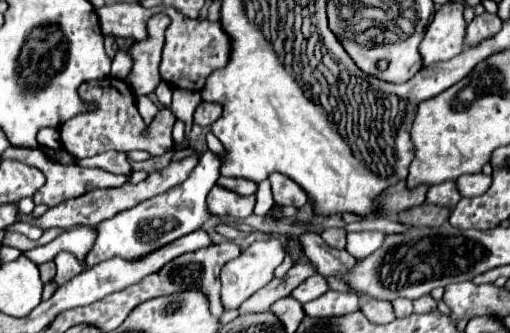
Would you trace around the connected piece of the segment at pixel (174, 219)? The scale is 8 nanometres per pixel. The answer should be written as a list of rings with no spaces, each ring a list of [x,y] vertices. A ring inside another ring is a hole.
[[[204,152],[200,156],[198,166],[192,170],[190,178],[184,180],[184,184],[178,184],[176,188],[164,192],[162,196],[144,200],[144,204],[138,204],[128,212],[118,212],[114,218],[96,224],[96,240],[92,250],[84,258],[84,268],[92,268],[112,256],[120,256],[124,260],[140,260],[140,256],[148,256],[148,252],[154,252],[156,248],[162,248],[164,244],[170,244],[172,240],[178,240],[180,236],[198,230],[212,216],[206,206],[206,194],[210,192],[210,188],[216,184],[218,178],[220,178],[218,156],[214,156],[212,152]]]

